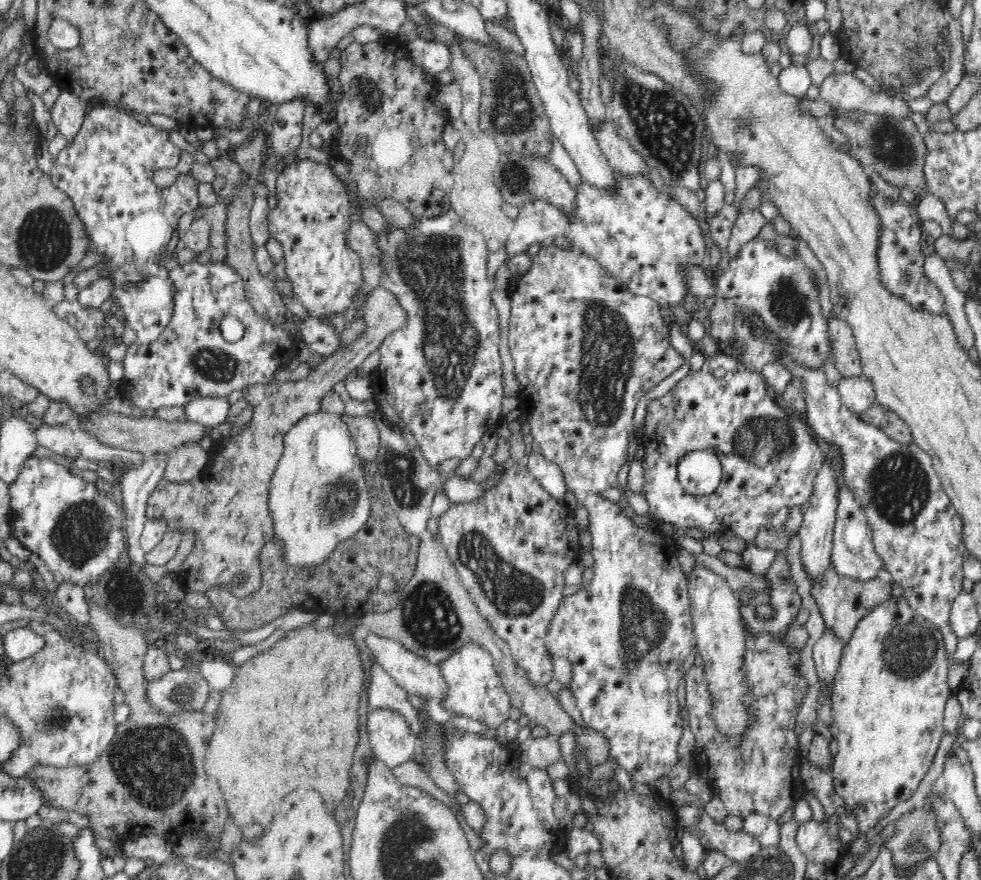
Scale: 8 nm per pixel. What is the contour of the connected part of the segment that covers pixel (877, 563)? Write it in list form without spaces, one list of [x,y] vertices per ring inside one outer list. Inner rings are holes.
[[[840,486],[839,489],[830,564],[836,569],[838,575],[852,577],[860,582],[882,577],[884,575],[883,562],[873,546],[873,532],[868,519],[862,507],[854,499],[852,491],[846,486]]]

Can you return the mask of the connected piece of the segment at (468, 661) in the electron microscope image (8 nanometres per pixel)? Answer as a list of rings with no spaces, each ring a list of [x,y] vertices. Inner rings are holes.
[[[466,643],[438,665],[447,684],[447,691],[441,702],[446,712],[468,716],[495,729],[510,718],[511,698],[500,681],[495,660],[486,648],[478,643]]]

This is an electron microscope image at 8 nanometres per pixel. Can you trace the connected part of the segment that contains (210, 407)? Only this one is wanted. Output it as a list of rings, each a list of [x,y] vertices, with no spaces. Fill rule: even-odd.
[[[202,397],[186,404],[185,415],[187,420],[213,428],[226,420],[231,406],[226,397]]]

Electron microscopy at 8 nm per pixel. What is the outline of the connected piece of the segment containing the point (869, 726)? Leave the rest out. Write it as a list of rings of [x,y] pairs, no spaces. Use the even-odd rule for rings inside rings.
[[[890,597],[884,603],[878,604],[872,612],[864,616],[856,623],[855,631],[843,646],[840,659],[840,666],[836,673],[836,678],[831,688],[831,712],[834,724],[838,727],[838,753],[832,765],[832,778],[834,779],[834,789],[838,796],[842,796],[845,803],[852,807],[854,818],[852,826],[854,831],[862,834],[874,827],[882,818],[888,814],[901,802],[907,801],[920,786],[922,779],[926,776],[930,766],[934,761],[934,756],[942,740],[943,728],[942,720],[944,716],[944,706],[948,695],[953,690],[948,687],[948,666],[951,659],[944,648],[944,635],[940,628],[925,624],[918,613],[908,604],[906,597]]]

